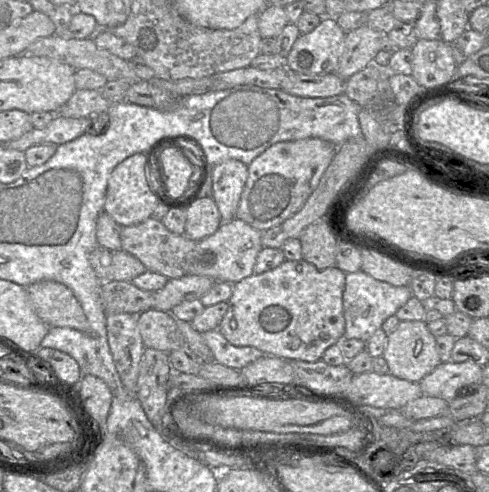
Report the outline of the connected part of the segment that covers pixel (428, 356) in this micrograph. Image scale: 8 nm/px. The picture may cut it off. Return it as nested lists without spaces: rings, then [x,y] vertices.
[[[424,320],[400,321],[397,327],[388,334],[382,356],[388,364],[390,374],[417,383],[441,363],[436,350],[436,337]]]

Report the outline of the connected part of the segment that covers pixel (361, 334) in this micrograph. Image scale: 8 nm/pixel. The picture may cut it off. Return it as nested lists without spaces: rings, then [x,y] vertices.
[[[363,270],[346,273],[345,289],[342,296],[345,318],[344,338],[357,338],[365,342],[382,327],[383,322],[401,308],[413,293],[410,286],[394,286],[377,280]]]

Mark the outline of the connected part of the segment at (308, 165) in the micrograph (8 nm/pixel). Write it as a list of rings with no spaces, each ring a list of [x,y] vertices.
[[[320,138],[278,142],[248,165],[248,178],[242,191],[236,218],[263,232],[298,212],[318,186],[330,165],[337,146]]]

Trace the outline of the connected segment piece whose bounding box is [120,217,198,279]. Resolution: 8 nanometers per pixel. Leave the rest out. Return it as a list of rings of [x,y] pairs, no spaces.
[[[152,217],[132,225],[121,226],[121,248],[140,260],[148,271],[159,273],[166,278],[180,278],[186,275],[186,258],[198,241],[185,235],[176,235],[169,231],[161,220]]]

